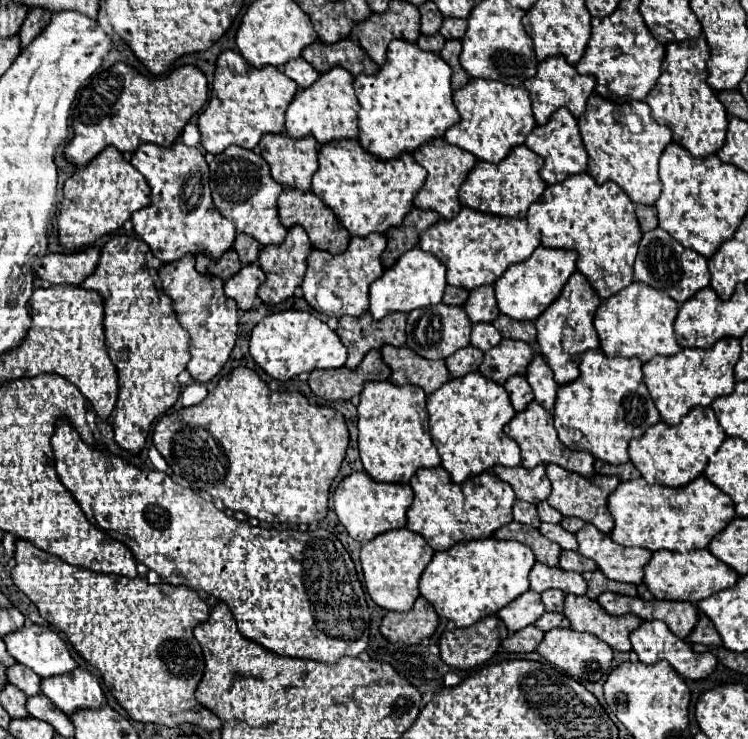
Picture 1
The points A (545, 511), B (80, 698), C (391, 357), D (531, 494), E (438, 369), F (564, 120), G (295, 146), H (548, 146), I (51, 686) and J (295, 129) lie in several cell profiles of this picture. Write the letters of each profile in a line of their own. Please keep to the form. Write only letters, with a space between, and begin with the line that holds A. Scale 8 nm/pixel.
A
B I
C E
D
F H
G
J

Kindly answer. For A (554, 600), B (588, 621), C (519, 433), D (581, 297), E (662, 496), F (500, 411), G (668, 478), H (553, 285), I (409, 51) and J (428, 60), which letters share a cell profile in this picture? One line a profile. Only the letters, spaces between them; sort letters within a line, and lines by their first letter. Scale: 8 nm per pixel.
A
B
C
D
E
F
G
H
I J

